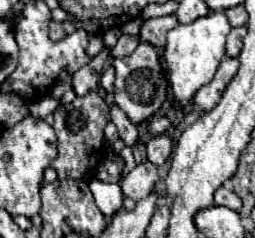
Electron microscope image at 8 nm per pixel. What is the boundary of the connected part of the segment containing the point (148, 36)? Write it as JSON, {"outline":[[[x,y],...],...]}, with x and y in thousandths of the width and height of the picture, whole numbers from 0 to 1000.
{"outline":[[[639,67],[639,76],[592,76],[569,84],[545,134],[545,160],[584,176],[608,202],[639,202],[647,193],[647,151],[663,126],[678,126],[694,109],[694,67]]]}

